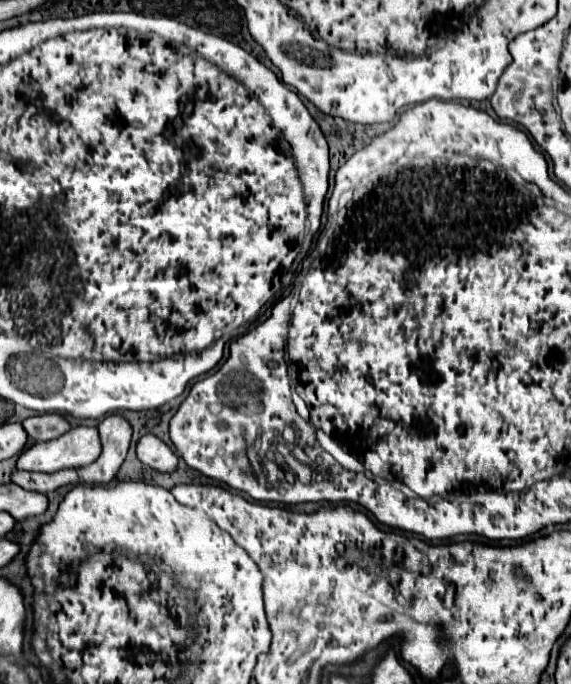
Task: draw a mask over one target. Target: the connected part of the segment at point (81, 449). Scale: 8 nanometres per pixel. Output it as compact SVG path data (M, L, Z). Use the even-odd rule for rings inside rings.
M76 426L50 442L36 442L20 458L18 470L56 472L62 468L80 468L92 464L102 452L96 426Z

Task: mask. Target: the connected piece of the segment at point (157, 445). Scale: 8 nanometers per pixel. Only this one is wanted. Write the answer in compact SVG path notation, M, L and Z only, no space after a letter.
M146 434L138 440L136 452L138 452L138 460L156 472L172 474L178 468L178 456L160 438L152 434Z

